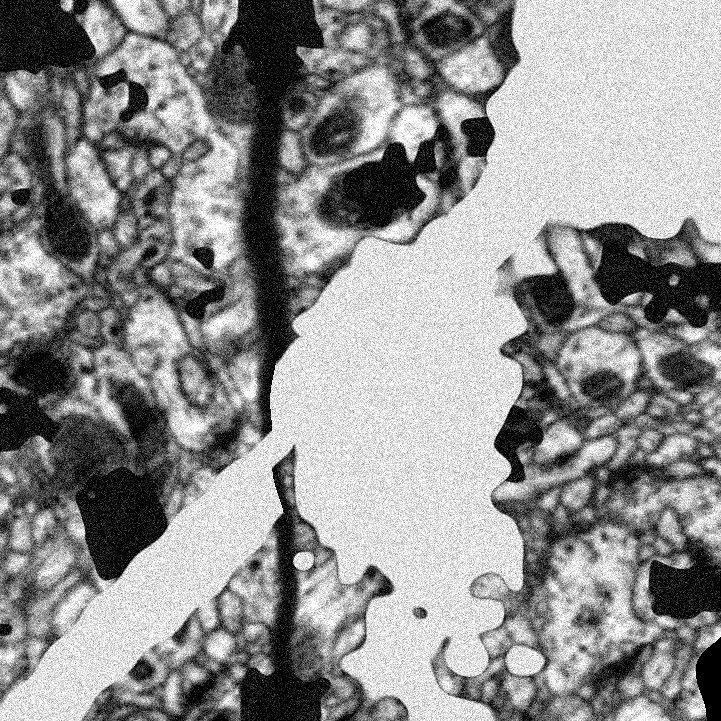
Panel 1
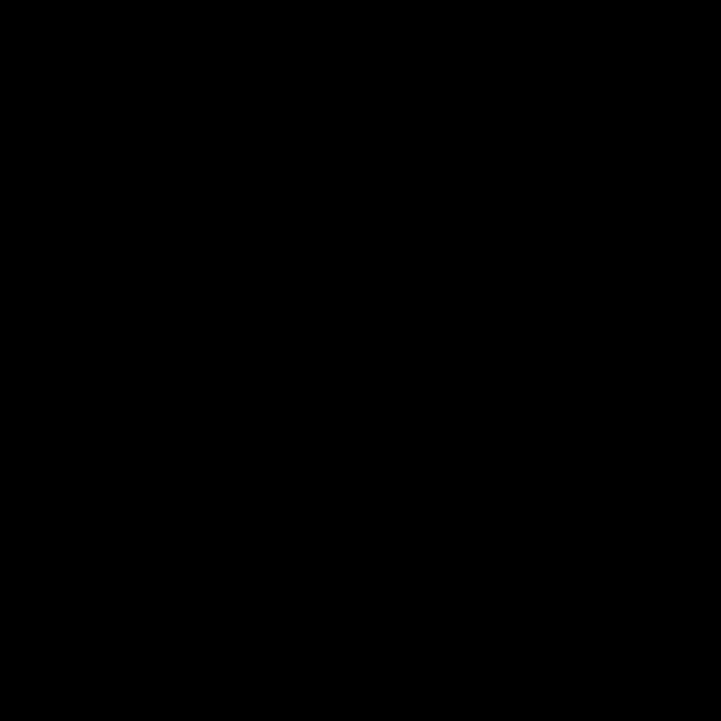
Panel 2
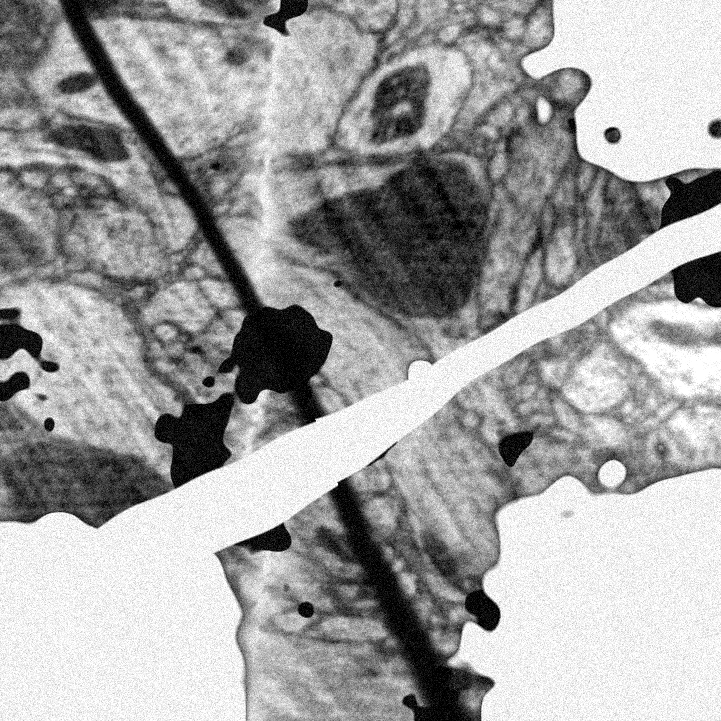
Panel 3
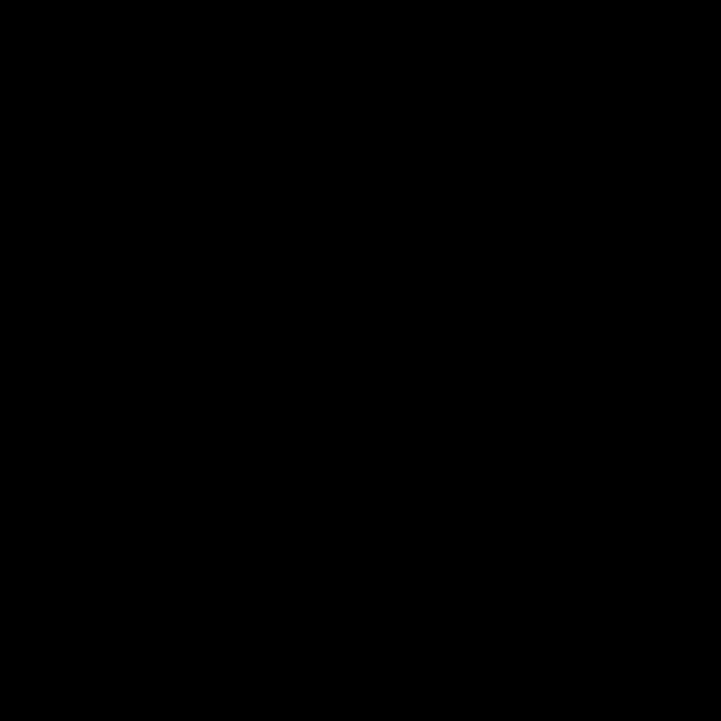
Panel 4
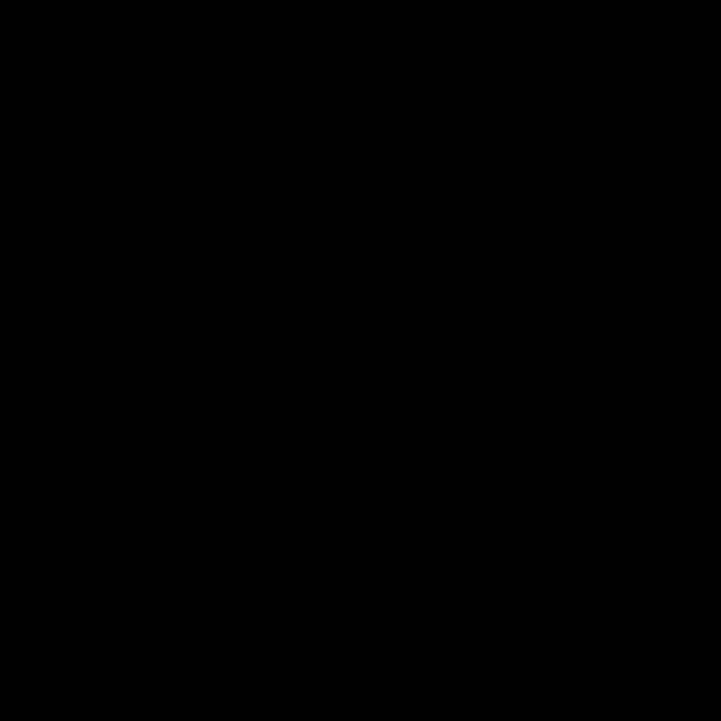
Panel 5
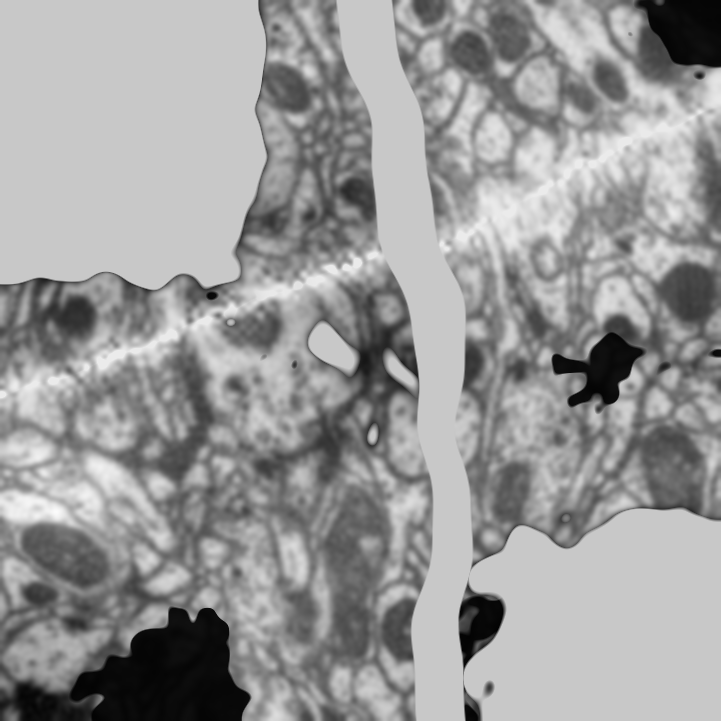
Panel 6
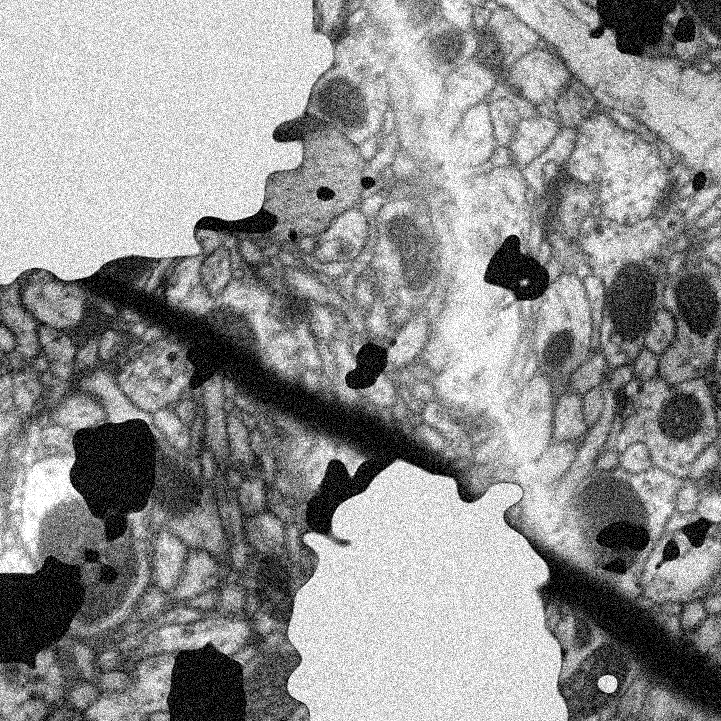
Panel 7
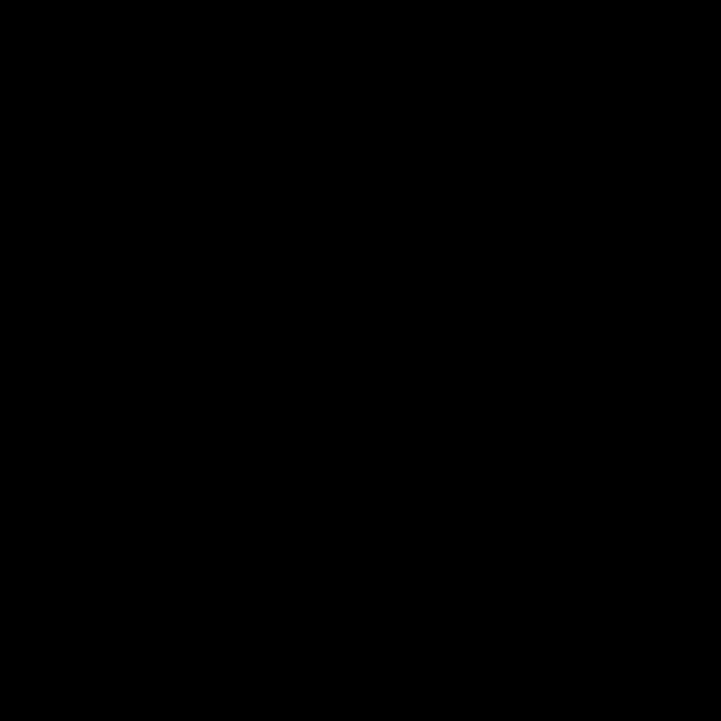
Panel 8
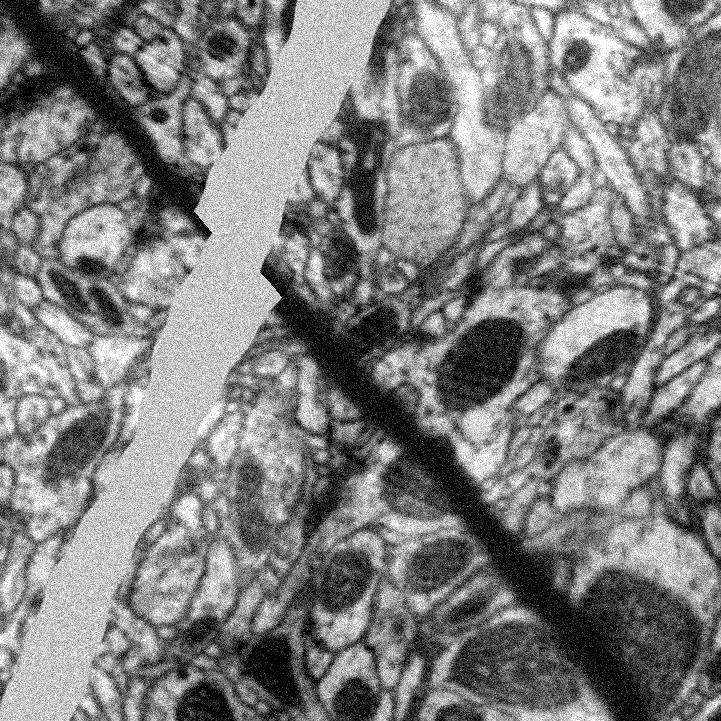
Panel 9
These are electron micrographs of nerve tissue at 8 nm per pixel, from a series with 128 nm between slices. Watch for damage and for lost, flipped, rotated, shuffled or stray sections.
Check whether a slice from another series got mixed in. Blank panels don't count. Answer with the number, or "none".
3

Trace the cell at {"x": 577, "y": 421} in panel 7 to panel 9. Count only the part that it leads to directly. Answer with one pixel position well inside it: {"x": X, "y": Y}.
{"x": 71, "y": 333}

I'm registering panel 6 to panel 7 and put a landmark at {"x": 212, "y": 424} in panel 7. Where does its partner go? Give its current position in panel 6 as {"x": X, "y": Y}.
{"x": 189, "y": 475}

